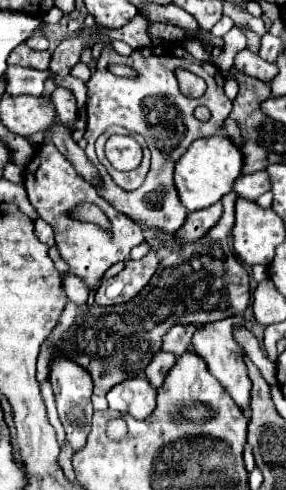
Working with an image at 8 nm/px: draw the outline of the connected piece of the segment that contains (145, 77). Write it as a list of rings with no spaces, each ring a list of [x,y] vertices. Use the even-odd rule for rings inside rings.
[[[160,43],[160,45],[136,49],[130,57],[122,57],[110,45],[106,45],[98,59],[96,73],[92,73],[86,87],[87,126],[84,135],[88,141],[86,157],[98,169],[98,175],[102,179],[102,185],[96,187],[96,193],[102,199],[106,199],[116,211],[124,213],[134,223],[138,223],[142,231],[150,231],[152,237],[168,237],[176,233],[180,225],[184,225],[184,217],[188,213],[184,213],[184,209],[180,209],[180,203],[176,201],[176,189],[172,189],[172,165],[176,165],[180,153],[184,153],[184,149],[188,149],[192,141],[220,133],[222,123],[232,109],[232,101],[224,93],[224,77],[220,69],[216,65],[212,67],[212,63],[194,59],[184,47],[180,49],[180,45],[176,43]],[[114,63],[124,63],[136,69],[140,77],[130,79],[130,77],[112,75],[108,67]],[[176,69],[188,69],[194,75],[204,77],[208,83],[206,93],[198,99],[182,95],[178,89],[178,79],[174,75]],[[198,105],[206,105],[210,109],[208,121],[198,121],[194,117],[194,109]],[[112,125],[120,125],[140,133],[152,151],[152,167],[146,175],[146,181],[136,189],[136,193],[114,189],[114,181],[108,177],[108,171],[96,159],[94,141]]]

